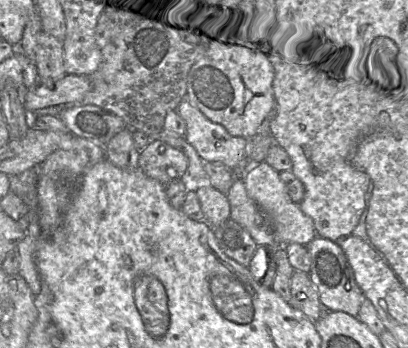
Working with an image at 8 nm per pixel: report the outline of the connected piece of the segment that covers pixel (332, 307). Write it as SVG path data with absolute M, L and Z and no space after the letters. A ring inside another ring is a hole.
M316 236L306 247L311 257L310 279L318 292L323 308L328 311L346 312L357 317L366 297L356 282L353 269L342 248L320 236Z

